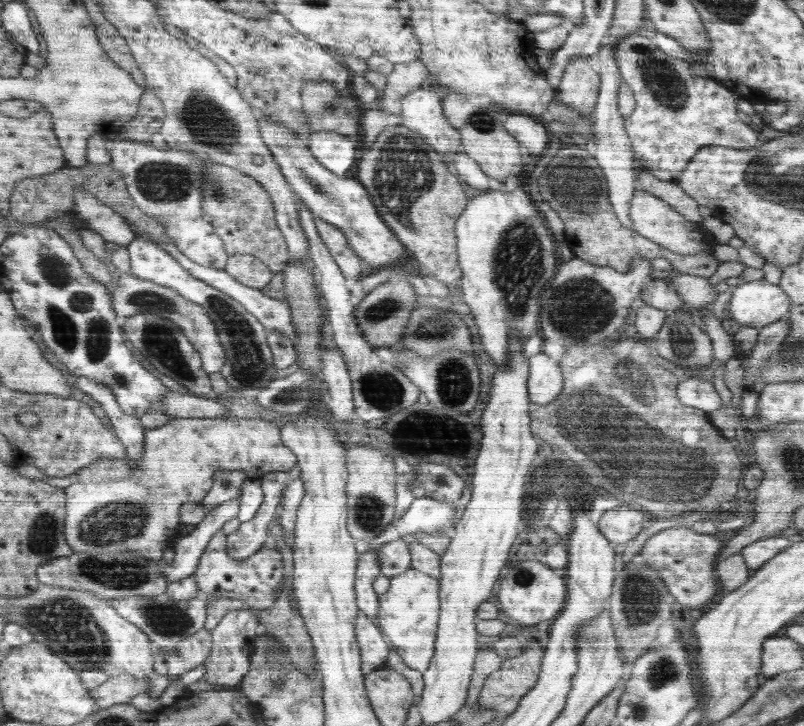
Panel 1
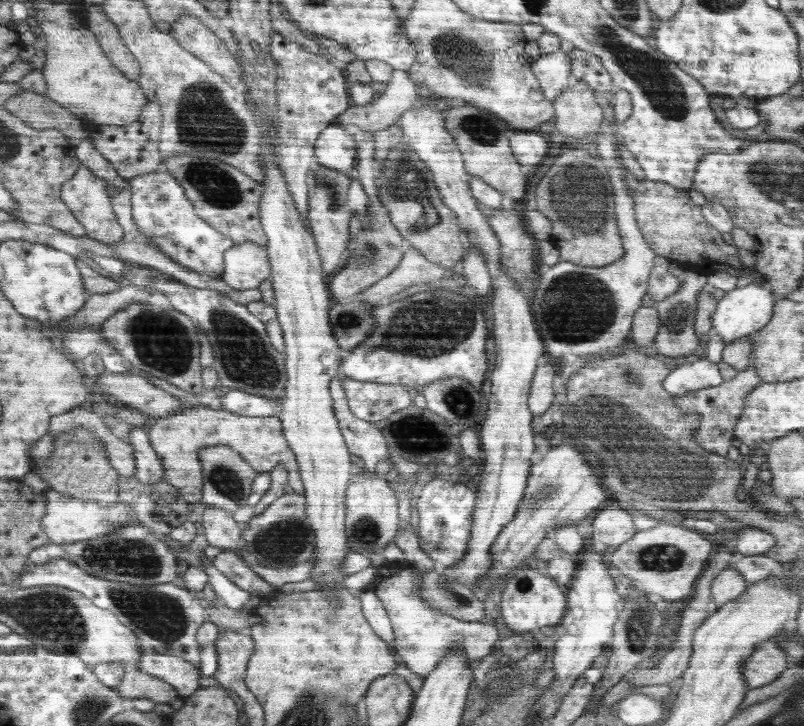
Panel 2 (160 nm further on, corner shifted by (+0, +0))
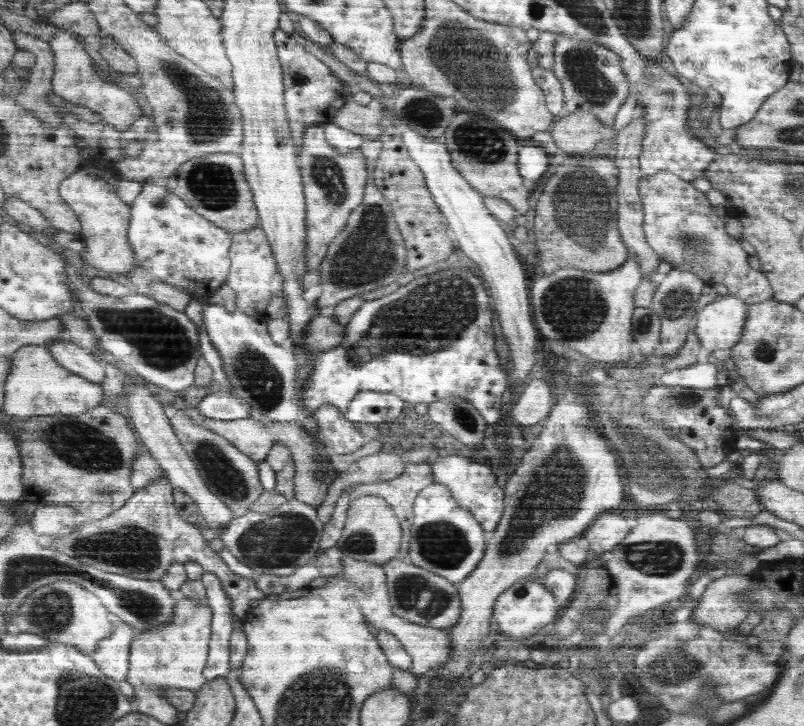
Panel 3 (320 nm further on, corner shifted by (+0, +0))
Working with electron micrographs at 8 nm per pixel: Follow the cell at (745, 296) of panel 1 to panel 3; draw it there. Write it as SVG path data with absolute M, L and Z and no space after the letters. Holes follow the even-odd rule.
M726 295L713 303L699 307L691 328L693 328L694 334L698 336L701 346L704 346L711 354L715 350L732 348L741 339L749 306L750 304L746 304L737 296Z

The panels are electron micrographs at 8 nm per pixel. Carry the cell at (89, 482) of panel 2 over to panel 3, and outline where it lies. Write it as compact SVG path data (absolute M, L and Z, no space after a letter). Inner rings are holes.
M98 405L79 415L33 416L30 419L12 419L8 424L20 440L21 460L24 462L22 476L28 500L34 505L57 505L78 509L84 520L100 520L125 507L136 495L132 486L132 465L138 444L136 432L128 419L116 411L115 407Z

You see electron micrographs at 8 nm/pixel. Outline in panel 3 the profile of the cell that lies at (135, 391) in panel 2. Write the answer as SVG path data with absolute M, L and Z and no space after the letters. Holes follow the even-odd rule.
M64 339L48 343L46 347L62 365L81 377L86 377L86 380L101 384L106 378L105 366L107 363L99 361L91 351L82 349L77 344Z

